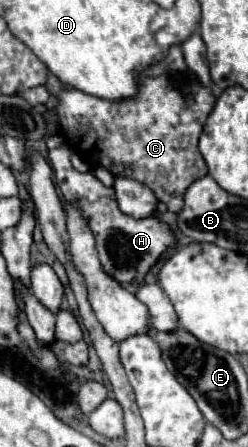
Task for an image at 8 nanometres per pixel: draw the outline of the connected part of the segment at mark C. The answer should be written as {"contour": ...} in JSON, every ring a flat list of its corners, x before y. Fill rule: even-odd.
{"contour":[[173,45,169,49,169,53,149,65,147,69,143,69,137,75,137,93,127,97,127,99,119,99,119,101,109,101,109,99,99,99,93,95,87,95,79,89,73,87,65,87,59,95,57,95,57,105,55,105,55,127,57,131,63,135,65,143,79,153,83,159,87,159,89,165,101,165,107,171,111,171,111,175,115,177,129,177,135,181,141,181,143,185,147,185,157,201,167,205,167,211,171,213,179,213,183,207,183,193,187,191,187,187,195,181,207,175,207,165,197,149,197,141,199,135,203,131,203,125,211,113,215,105,215,95,211,87,203,87,197,81,197,75,185,65,183,53,179,45],[183,111,197,111,193,117,193,121,181,121,181,113]]}

